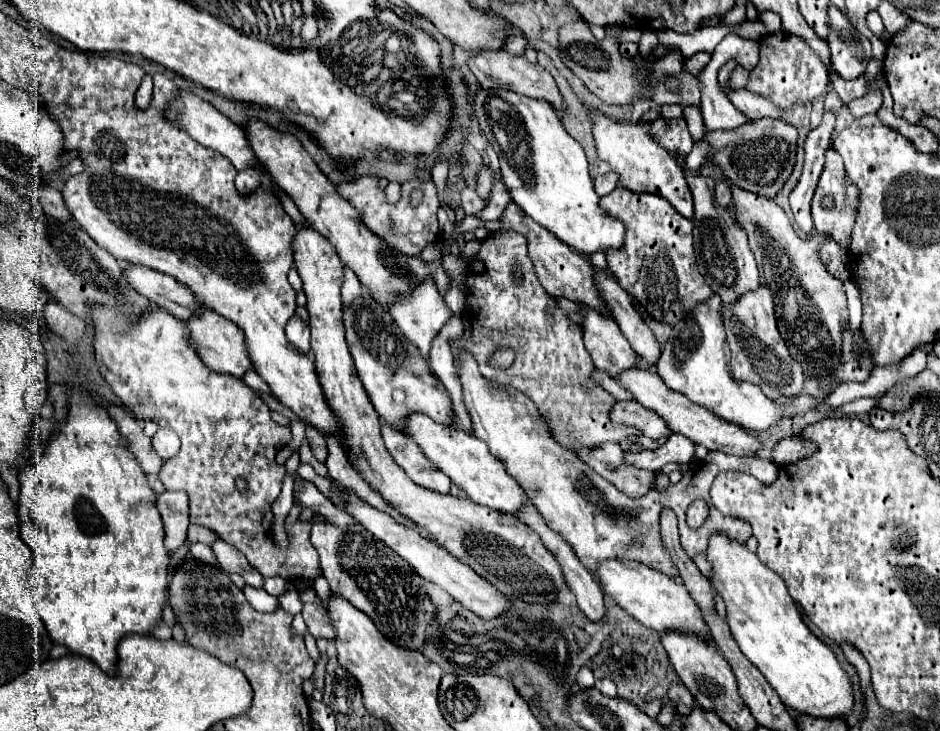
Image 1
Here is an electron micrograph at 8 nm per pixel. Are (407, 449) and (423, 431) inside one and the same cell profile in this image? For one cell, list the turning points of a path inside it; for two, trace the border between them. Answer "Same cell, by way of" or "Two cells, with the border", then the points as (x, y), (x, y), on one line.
Two cells, with the border (401, 431), (420, 445), (426, 457), (429, 457), (440, 471), (448, 474), (453, 484)

